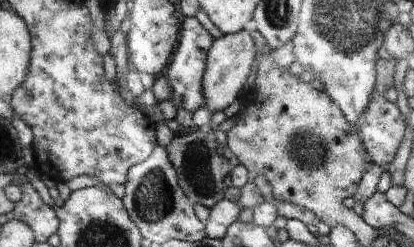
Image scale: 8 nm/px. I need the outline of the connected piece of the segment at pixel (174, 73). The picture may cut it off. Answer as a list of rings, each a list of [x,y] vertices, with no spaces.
[[[185,18],[183,32],[181,32],[181,38],[177,44],[177,52],[175,52],[175,58],[167,72],[167,80],[173,90],[171,102],[175,104],[175,108],[185,108],[193,114],[195,110],[209,106],[207,92],[205,92],[205,76],[207,76],[207,56],[209,56],[213,44],[215,44],[215,38],[201,26],[201,22],[197,18]]]

